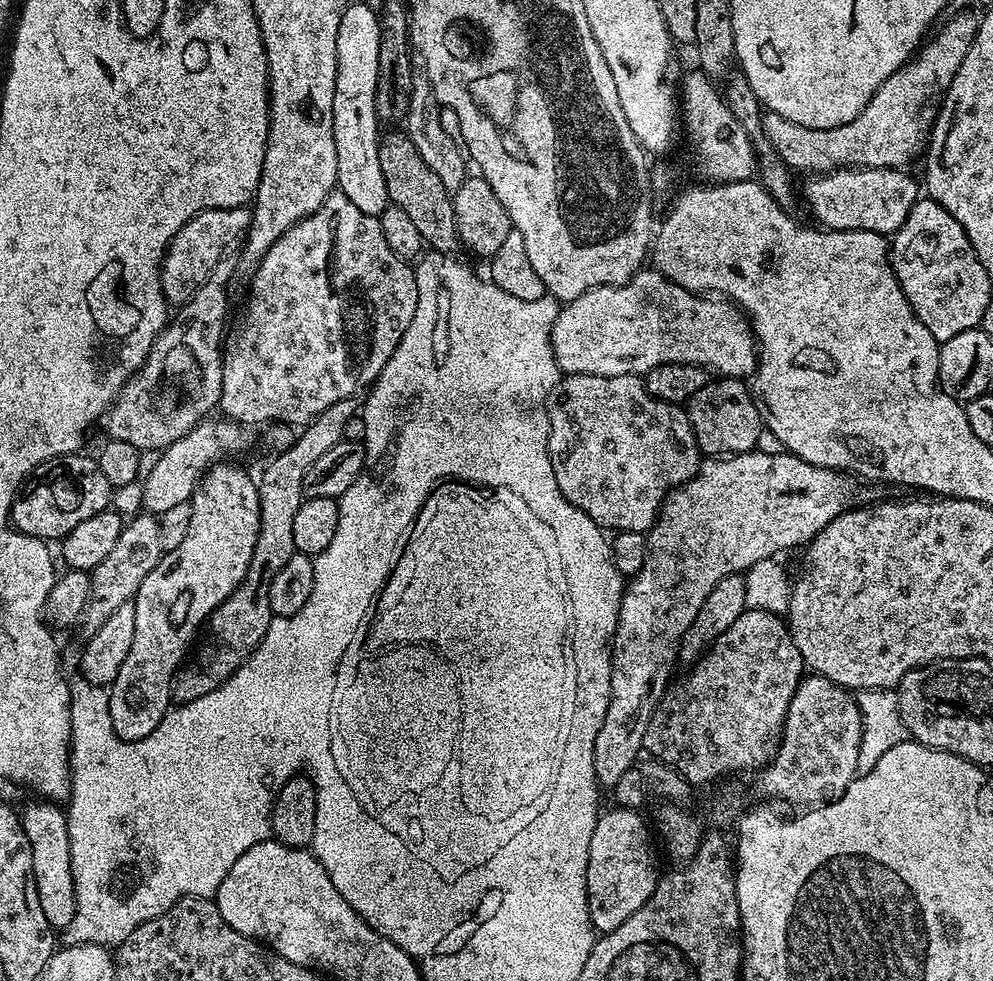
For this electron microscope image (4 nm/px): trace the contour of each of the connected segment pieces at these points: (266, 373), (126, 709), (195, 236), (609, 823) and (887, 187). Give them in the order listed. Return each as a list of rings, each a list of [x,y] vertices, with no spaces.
[[[339,190],[332,192],[326,198],[326,202],[322,202],[322,206],[314,214],[303,216],[293,228],[286,230],[286,234],[282,234],[282,238],[278,238],[278,242],[274,242],[274,246],[270,246],[270,250],[266,250],[266,254],[262,257],[259,264],[256,265],[251,276],[252,285],[248,288],[248,301],[244,304],[244,317],[241,318],[240,325],[236,328],[236,333],[234,333],[233,336],[231,333],[231,335],[227,337],[226,343],[222,348],[224,353],[222,394],[220,395],[220,403],[218,405],[219,411],[223,413],[227,419],[237,421],[245,426],[256,424],[259,420],[264,420],[263,422],[279,422],[281,424],[303,426],[309,424],[314,418],[318,418],[318,414],[322,414],[322,410],[327,410],[330,406],[334,406],[334,402],[353,399],[353,397],[357,395],[355,392],[362,391],[361,393],[363,393],[365,389],[376,383],[376,379],[380,377],[380,371],[384,369],[386,362],[390,362],[390,358],[394,354],[398,342],[402,342],[402,334],[406,334],[406,326],[410,326],[410,318],[414,318],[414,310],[418,306],[418,286],[416,285],[416,274],[413,265],[409,263],[409,261],[400,260],[398,254],[394,254],[394,250],[390,250],[390,246],[386,246],[386,238],[382,234],[382,226],[380,225],[379,219],[370,214],[362,214],[362,210],[358,210],[358,206],[354,206],[349,198],[346,198],[346,194]]]
[[[232,462],[214,464],[200,479],[190,503],[190,527],[186,530],[182,543],[161,556],[158,566],[154,566],[154,570],[146,574],[142,586],[138,586],[136,598],[132,601],[134,642],[130,642],[130,654],[126,654],[122,670],[118,670],[118,678],[114,678],[110,685],[109,692],[112,693],[107,693],[106,696],[112,728],[123,740],[146,738],[155,730],[158,722],[162,722],[173,703],[172,682],[193,647],[192,639],[201,635],[212,611],[226,602],[230,594],[234,594],[234,590],[246,578],[250,558],[254,558],[254,546],[258,542],[260,529],[260,490],[253,477],[251,480],[242,469],[235,468]]]
[[[251,207],[211,208],[200,212],[174,234],[164,252],[164,262],[160,270],[160,284],[164,287],[164,298],[169,305],[179,306],[187,302],[194,290],[206,282],[210,270],[229,251],[232,243],[245,235],[252,221]]]
[[[612,806],[609,812],[608,809],[601,811],[596,820],[594,838],[590,838],[586,890],[590,922],[597,933],[618,930],[618,926],[622,926],[630,914],[642,910],[656,889],[658,871],[656,872],[656,852],[652,849],[653,833],[649,821],[647,824],[640,815],[635,808]]]
[[[838,168],[835,172],[822,172],[805,179],[804,200],[817,220],[813,221],[825,229],[866,230],[887,237],[906,222],[922,192],[917,177],[915,180],[906,173],[899,168]]]

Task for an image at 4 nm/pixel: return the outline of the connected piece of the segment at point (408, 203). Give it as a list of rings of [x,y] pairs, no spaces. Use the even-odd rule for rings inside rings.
[[[388,130],[379,137],[378,162],[382,162],[383,177],[386,178],[388,199],[394,206],[400,207],[414,222],[418,234],[422,234],[425,245],[434,252],[456,254],[461,251],[460,235],[454,218],[452,193],[442,186],[442,181],[434,175],[434,170],[422,162],[418,146],[410,142],[407,132]]]

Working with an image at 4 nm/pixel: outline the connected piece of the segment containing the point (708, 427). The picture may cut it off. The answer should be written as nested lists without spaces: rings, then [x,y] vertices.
[[[712,378],[686,405],[690,426],[694,430],[696,445],[708,458],[737,456],[739,452],[751,452],[762,431],[760,411],[751,387],[740,378]]]

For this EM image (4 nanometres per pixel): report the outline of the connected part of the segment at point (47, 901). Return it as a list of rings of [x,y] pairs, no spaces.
[[[38,802],[23,809],[21,820],[31,846],[35,889],[42,912],[53,929],[64,930],[76,913],[73,874],[70,870],[70,844],[68,820],[65,811],[46,802]]]

